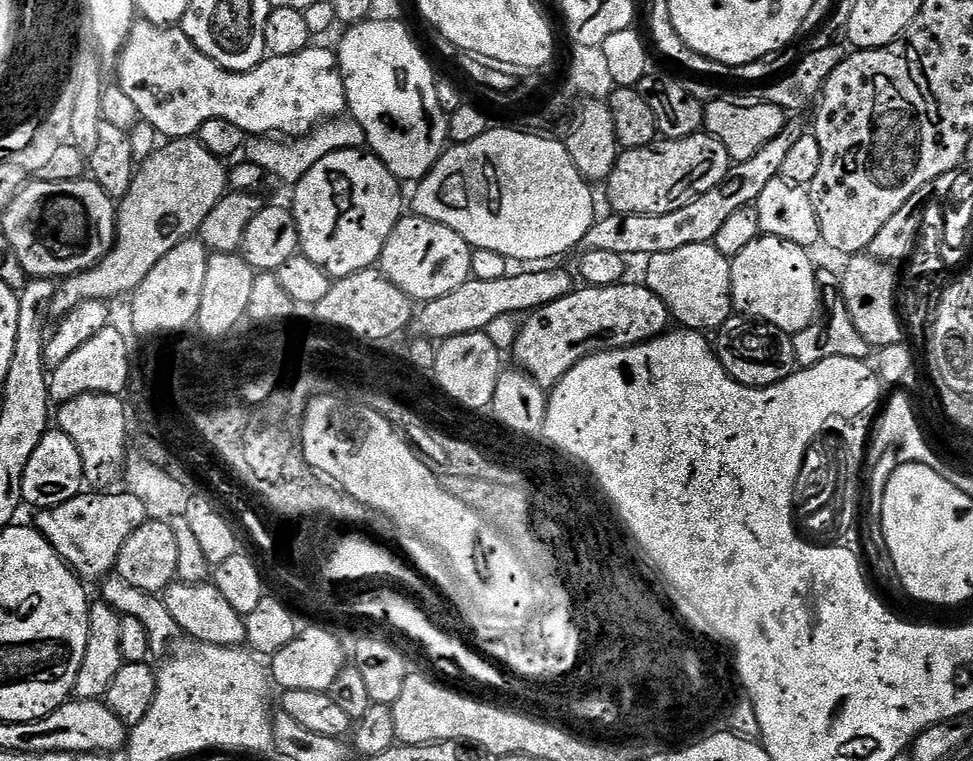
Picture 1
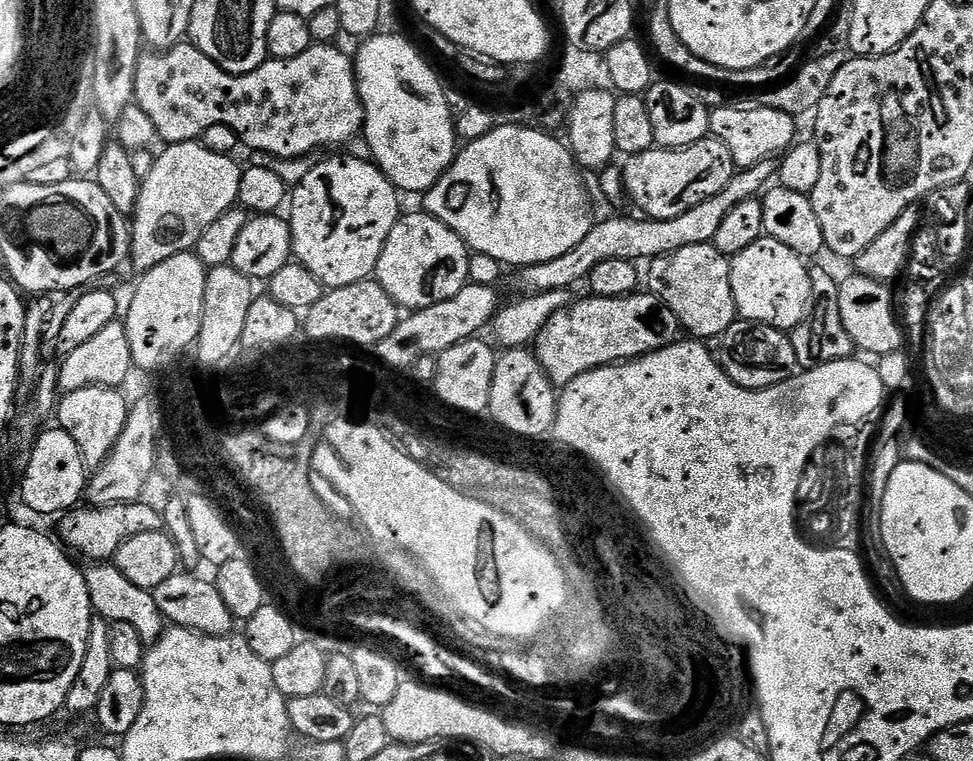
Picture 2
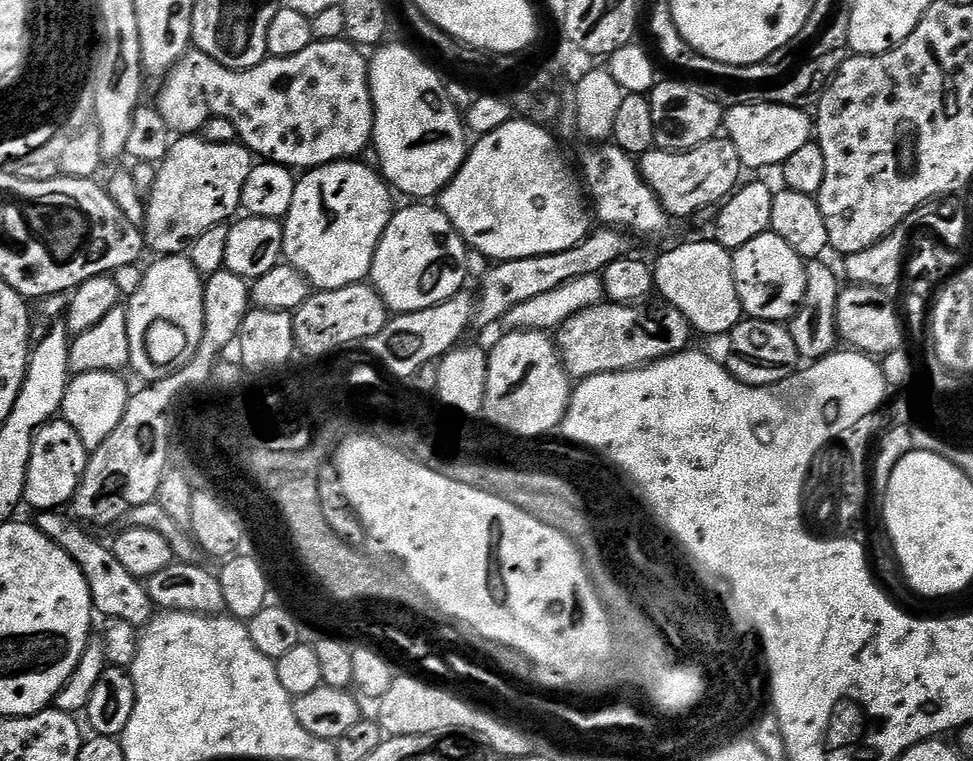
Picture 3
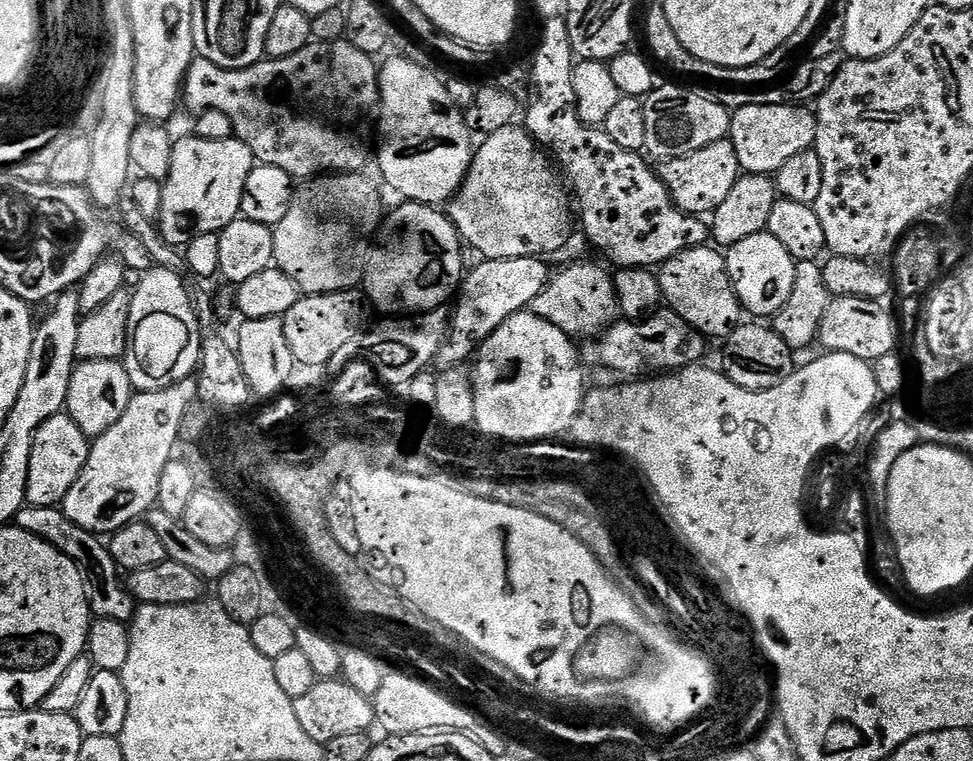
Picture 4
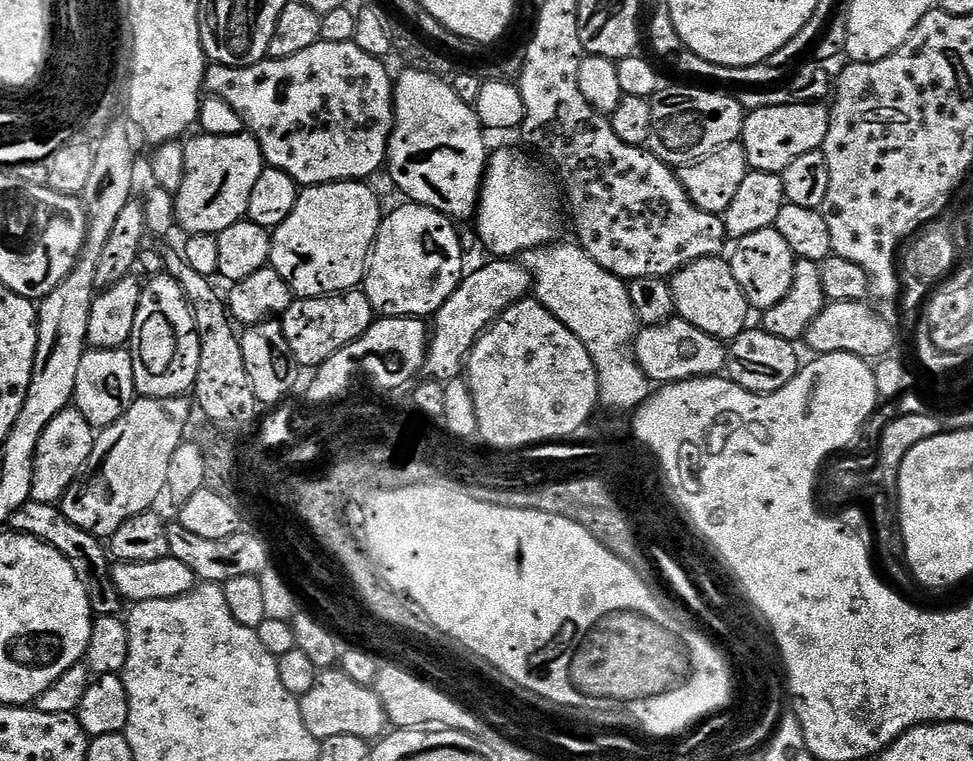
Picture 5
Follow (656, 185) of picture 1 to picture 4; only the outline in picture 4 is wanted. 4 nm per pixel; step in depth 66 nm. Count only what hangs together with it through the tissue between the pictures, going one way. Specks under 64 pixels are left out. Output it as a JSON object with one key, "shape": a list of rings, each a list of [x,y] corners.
{"shape":[[[725,138],[694,154],[663,161],[659,165],[658,175],[661,182],[667,186],[673,202],[683,212],[703,217],[705,214],[715,212],[718,206],[722,206],[723,200],[730,195],[730,190],[734,190],[734,182],[740,180],[742,169],[731,139]]]}

